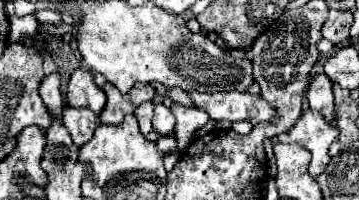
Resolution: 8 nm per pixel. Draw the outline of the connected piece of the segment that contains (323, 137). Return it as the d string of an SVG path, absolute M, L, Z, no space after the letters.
M304 109L294 127L286 133L280 133L276 139L280 143L298 143L304 149L308 149L312 153L308 171L312 177L316 177L326 169L330 161L328 149L336 141L336 137L338 137L336 127L332 127L322 115L316 115L316 111Z

